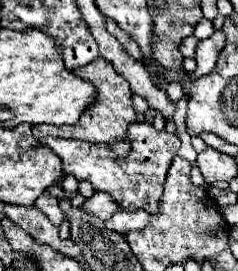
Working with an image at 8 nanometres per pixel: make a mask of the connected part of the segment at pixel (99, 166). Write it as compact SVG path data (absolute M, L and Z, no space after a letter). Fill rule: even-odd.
M135 122L129 126L127 140L131 142L131 154L125 162L117 162L107 146L89 144L79 140L63 140L63 138L43 138L41 144L49 146L63 162L63 172L73 174L77 180L89 180L93 188L99 192L109 192L123 210L143 208L149 214L159 210L159 198L163 194L163 178L167 178L167 170L171 168L171 158L177 156L181 140L177 134L157 132L149 122Z

